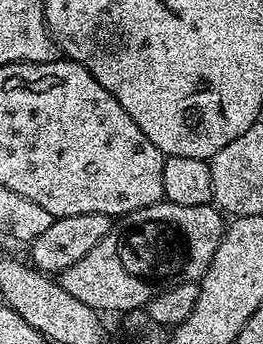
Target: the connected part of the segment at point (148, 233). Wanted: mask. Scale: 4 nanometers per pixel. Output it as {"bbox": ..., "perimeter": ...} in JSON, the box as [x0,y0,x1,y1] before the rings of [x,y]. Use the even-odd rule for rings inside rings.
{"bbox":[60,200,226,312],"perimeter":[[[162,200],[147,208],[139,208],[130,214],[120,215],[110,225],[107,236],[103,236],[103,240],[99,240],[99,244],[95,244],[95,248],[91,248],[91,252],[83,256],[83,260],[75,260],[71,268],[61,271],[60,286],[71,296],[75,296],[80,303],[87,304],[98,312],[124,312],[148,307],[150,300],[159,292],[172,290],[180,282],[200,283],[215,256],[215,248],[219,248],[221,237],[225,235],[226,225],[222,211],[213,204],[184,206]]]}

